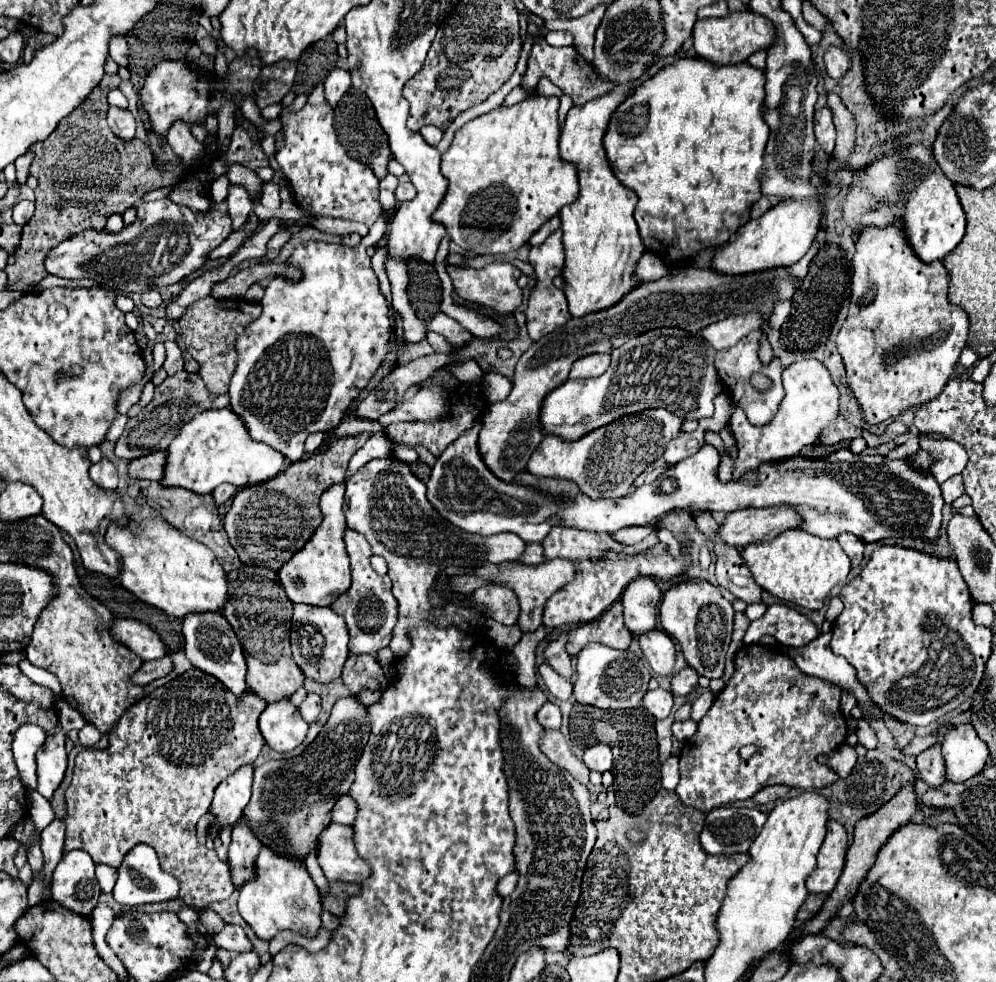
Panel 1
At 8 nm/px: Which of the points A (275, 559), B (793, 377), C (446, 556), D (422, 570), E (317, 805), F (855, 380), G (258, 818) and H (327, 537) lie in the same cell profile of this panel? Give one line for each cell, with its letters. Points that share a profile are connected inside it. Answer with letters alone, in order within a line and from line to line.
A
B
C D
E G
F
H

